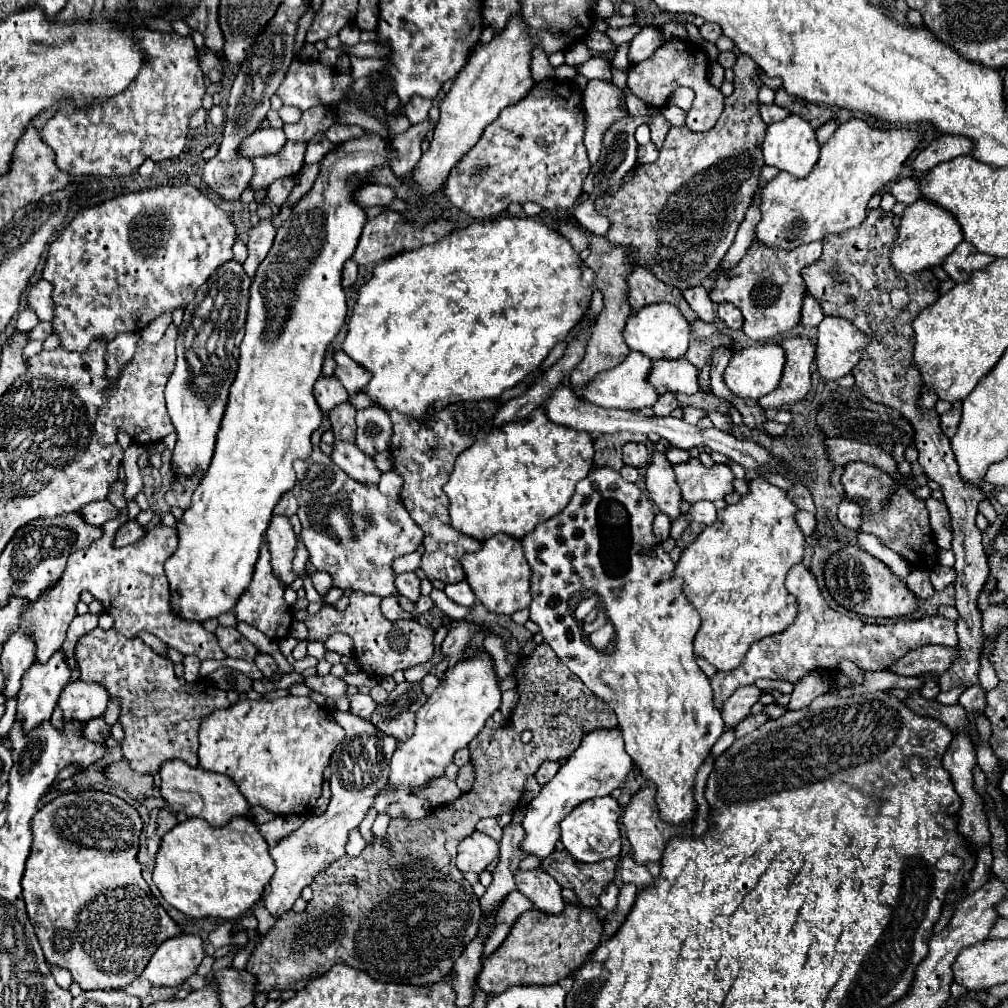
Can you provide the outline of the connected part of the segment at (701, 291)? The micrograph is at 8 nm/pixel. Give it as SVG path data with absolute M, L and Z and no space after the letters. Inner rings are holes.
M692 287L692 289L686 289L682 291L684 299L688 301L688 305L692 307L692 311L706 323L712 323L714 321L714 303L710 301L708 293L704 287Z

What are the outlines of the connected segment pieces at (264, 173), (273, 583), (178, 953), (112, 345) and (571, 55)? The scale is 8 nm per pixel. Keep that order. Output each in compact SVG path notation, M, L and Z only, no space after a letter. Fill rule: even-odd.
M288 141L286 147L278 155L268 155L264 159L254 159L256 175L250 181L250 189L256 193L256 191L266 189L276 179L294 177L302 169L304 151L306 151L306 143Z
M264 541L262 549L260 549L260 557L256 561L256 569L254 569L254 577L250 581L250 585L246 587L246 591L240 595L238 603L236 603L236 617L238 621L246 621L250 625L254 625L256 629L260 629L268 639L282 639L286 637L293 621L293 612L291 607L284 600L285 586L282 581L276 579L274 569L270 565L270 551L268 551L268 543Z
M184 933L158 947L142 977L146 977L154 987L178 987L196 973L202 959L202 939L198 935Z
M138 329L138 331L126 331L122 335L116 335L108 343L108 351L106 351L108 369L106 369L106 375L110 375L110 379L116 379L118 371L122 369L122 365L126 365L132 359L140 339L142 339L142 329Z
M576 43L572 49L566 51L566 65L572 65L572 67L578 67L582 63L586 63L590 59L590 49L584 47L584 43Z

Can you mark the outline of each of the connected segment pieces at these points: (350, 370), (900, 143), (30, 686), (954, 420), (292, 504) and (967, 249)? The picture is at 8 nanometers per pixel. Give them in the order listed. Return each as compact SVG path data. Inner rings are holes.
M336 351L334 361L336 361L334 377L346 387L350 395L354 395L364 383L370 381L370 373L366 369L360 369L358 363L354 363L348 355L344 355L344 351Z
M860 119L840 123L836 133L822 145L820 159L808 177L798 179L780 171L762 187L762 219L756 225L754 241L770 249L790 251L804 243L822 241L830 233L858 227L866 219L870 197L898 177L902 163L918 141L920 135L916 131L882 131Z
M56 651L46 663L40 663L40 661L32 663L32 667L24 673L22 689L18 691L18 715L16 715L16 719L24 721L26 731L34 729L44 719L50 719L64 685L70 681L70 675L72 675L72 669L68 667L68 659L66 659L64 651Z
M950 409L940 417L940 429L944 431L946 437L954 437L954 433L958 431L960 425L960 409Z
M286 493L280 499L278 507L274 507L274 515L284 515L284 517L292 517L296 511L298 511L298 503L296 503L296 499L294 499L292 493Z
M962 241L950 253L950 257L946 257L946 261L944 261L942 267L948 273L948 279L952 279L954 283L964 283L964 281L970 279L970 275L974 271L986 269L992 261L994 261L992 255L982 255L980 251L976 251L974 245Z

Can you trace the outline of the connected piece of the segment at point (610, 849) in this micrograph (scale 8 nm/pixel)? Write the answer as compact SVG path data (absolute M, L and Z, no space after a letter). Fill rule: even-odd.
M598 797L590 799L588 803L580 803L562 823L562 843L566 851L578 859L580 863L598 863L610 857L620 855L622 851L622 807L614 797Z

